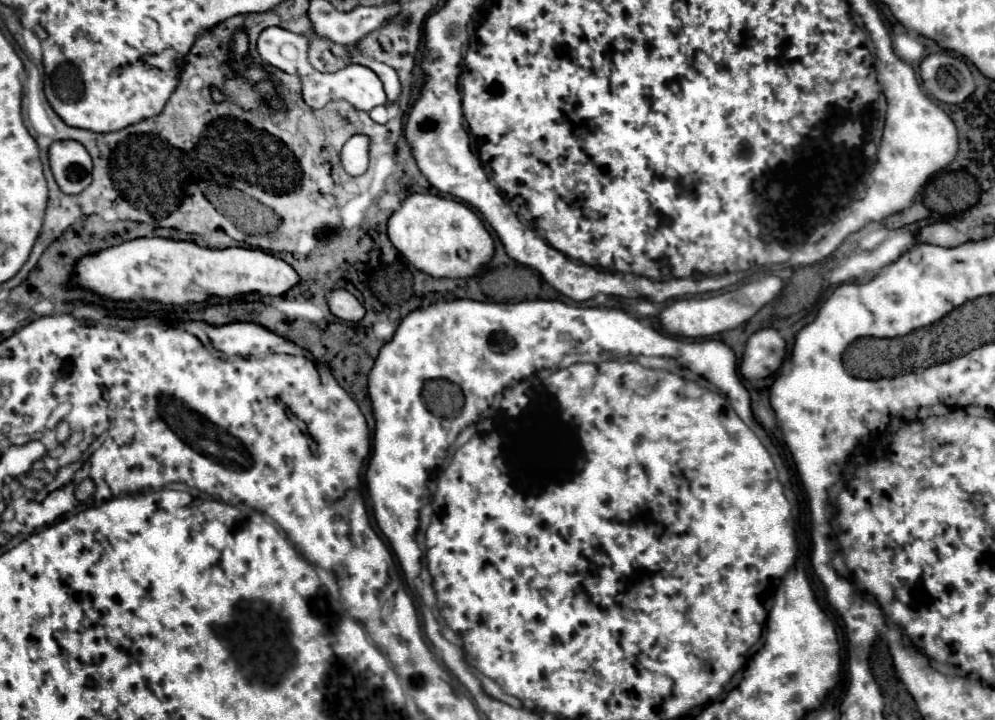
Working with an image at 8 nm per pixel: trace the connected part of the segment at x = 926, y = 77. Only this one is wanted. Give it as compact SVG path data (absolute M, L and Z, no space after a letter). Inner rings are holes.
M931 54L921 62L919 70L925 90L941 102L959 104L975 90L967 64L951 54Z

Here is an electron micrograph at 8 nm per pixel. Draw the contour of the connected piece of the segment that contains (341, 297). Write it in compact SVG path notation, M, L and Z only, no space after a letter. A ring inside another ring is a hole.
M335 288L335 290L331 290L327 294L327 306L341 320L353 320L353 322L357 322L365 314L361 302L353 294L349 294L347 290L343 290L343 288Z

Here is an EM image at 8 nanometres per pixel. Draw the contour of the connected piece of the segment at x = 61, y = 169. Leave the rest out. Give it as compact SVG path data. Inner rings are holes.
M57 140L49 146L49 164L55 182L65 194L79 194L91 184L93 162L83 144Z

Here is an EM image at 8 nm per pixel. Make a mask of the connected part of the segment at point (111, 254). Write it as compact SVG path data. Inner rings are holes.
M137 238L85 256L75 266L75 284L107 300L147 298L163 304L201 302L207 296L259 292L281 296L299 282L297 272L281 258L257 248L205 248L197 242L169 238Z

